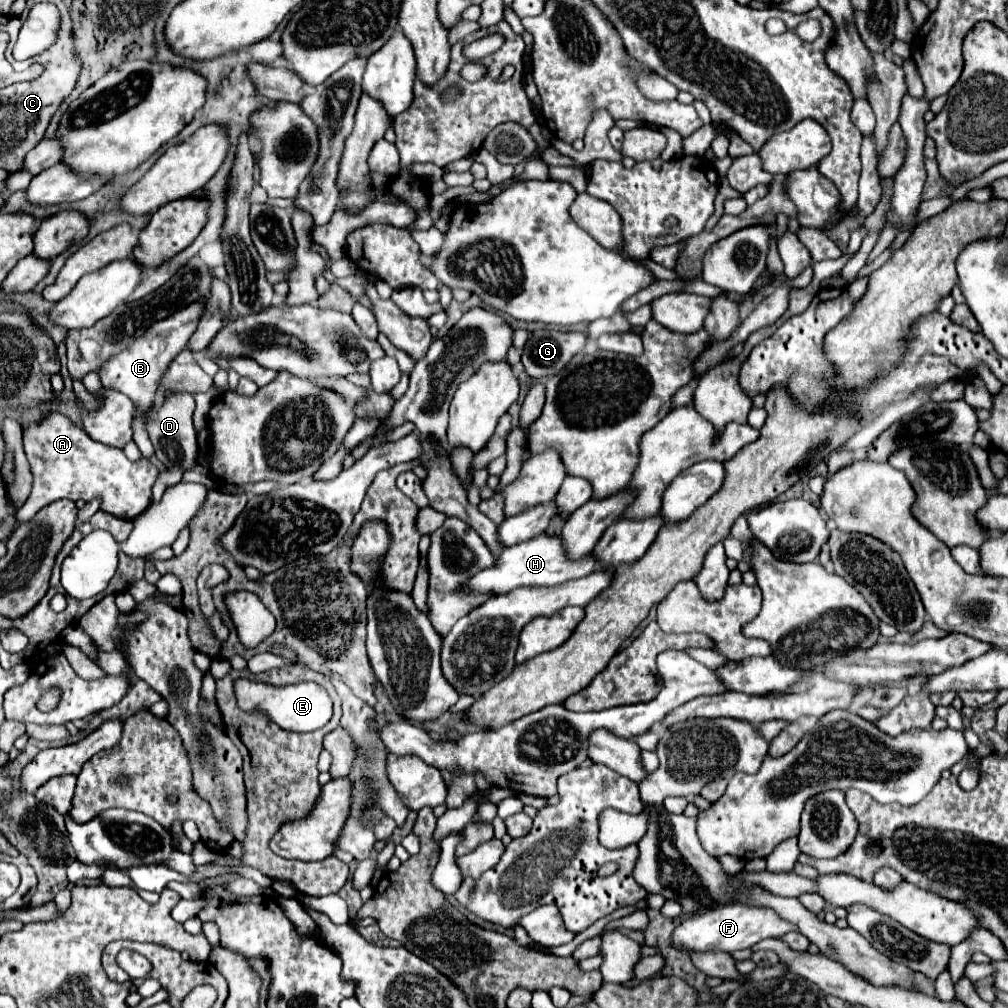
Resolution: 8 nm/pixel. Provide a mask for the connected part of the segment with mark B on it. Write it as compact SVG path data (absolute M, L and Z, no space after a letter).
M205 300L201 302L195 302L183 310L179 310L177 314L165 318L165 320L159 320L155 322L153 326L149 326L145 330L145 334L141 338L137 338L129 350L123 350L123 352L117 352L113 354L113 358L109 358L99 370L99 380L105 388L115 388L123 394L129 394L129 398L137 404L137 410L141 414L145 414L153 400L155 400L155 390L167 370L167 366L171 364L171 360L187 346L187 340L191 338L191 334L195 332L197 328L197 322L203 314L203 304Z

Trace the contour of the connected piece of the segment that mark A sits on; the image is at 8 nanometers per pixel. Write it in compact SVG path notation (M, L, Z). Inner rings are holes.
M59 412L45 414L39 424L27 422L23 428L23 446L33 474L33 490L17 510L19 522L31 520L43 506L61 498L73 502L101 498L101 510L125 520L135 520L151 504L151 488L159 476L157 466L147 458L129 462L123 450L91 440L83 428Z

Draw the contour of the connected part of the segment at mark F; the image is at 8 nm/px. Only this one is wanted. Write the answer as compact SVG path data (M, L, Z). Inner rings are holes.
M733 902L715 910L709 910L701 916L689 916L681 922L679 928L673 932L673 944L681 946L685 950L711 950L711 952L735 952L743 948L751 948L753 944L765 940L765 938L779 938L787 932L797 930L797 926L791 926L791 922L785 922L779 918L775 910L769 910L767 906L751 906L743 902Z

